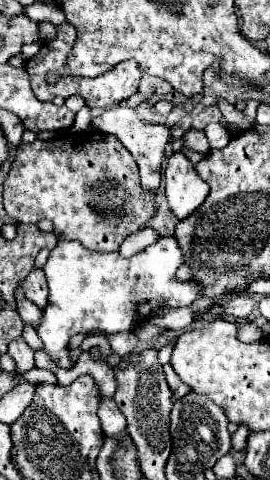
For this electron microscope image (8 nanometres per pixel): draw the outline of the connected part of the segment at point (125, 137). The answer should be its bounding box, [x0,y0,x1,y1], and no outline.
[91,108,171,194]

